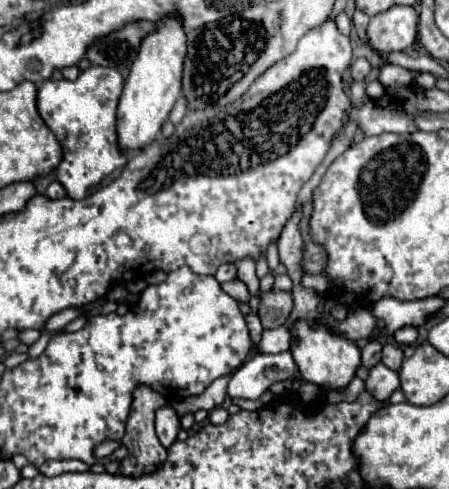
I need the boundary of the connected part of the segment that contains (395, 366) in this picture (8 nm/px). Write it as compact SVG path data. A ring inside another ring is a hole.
M395 342L385 344L385 346L383 346L381 362L383 362L385 366L389 366L391 370L399 372L399 370L401 370L401 364L403 364L403 350L401 350L401 346L395 344Z

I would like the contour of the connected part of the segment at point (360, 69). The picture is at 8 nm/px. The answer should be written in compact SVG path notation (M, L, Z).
M357 58L357 60L351 64L351 72L353 72L353 78L355 78L355 80L363 80L363 78L367 78L367 74L371 72L371 64L367 62L367 58Z

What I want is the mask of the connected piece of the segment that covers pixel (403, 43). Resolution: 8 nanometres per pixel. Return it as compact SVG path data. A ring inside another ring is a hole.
M391 6L371 18L367 36L371 46L383 52L401 52L409 48L417 36L419 16L413 6Z

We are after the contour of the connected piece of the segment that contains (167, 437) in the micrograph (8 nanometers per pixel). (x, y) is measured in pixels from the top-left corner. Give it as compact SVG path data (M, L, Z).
M163 406L161 410L157 410L157 436L159 436L159 442L169 448L175 440L177 440L177 434L179 434L179 416L173 408L169 406Z

